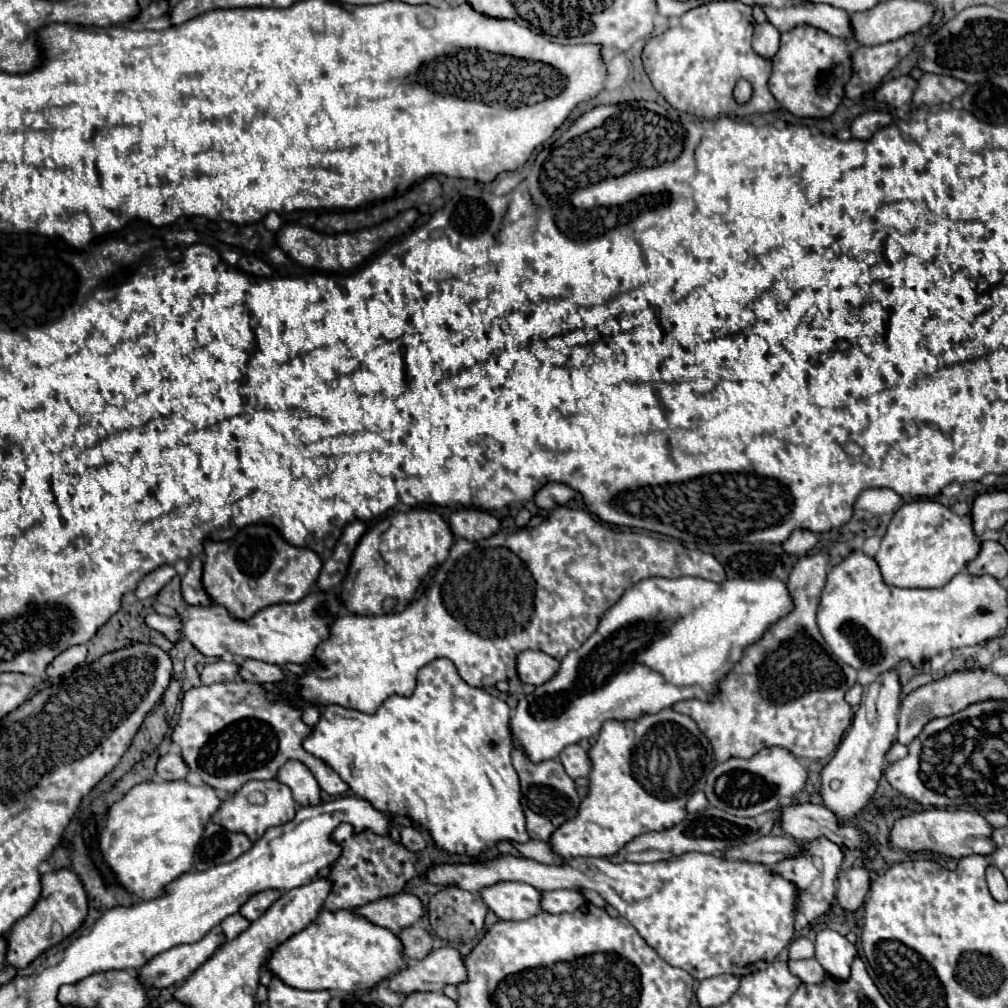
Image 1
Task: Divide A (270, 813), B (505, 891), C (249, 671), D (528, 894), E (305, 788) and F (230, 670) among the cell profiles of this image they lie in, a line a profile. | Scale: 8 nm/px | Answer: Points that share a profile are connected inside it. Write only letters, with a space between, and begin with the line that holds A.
A
B D
C
E
F

